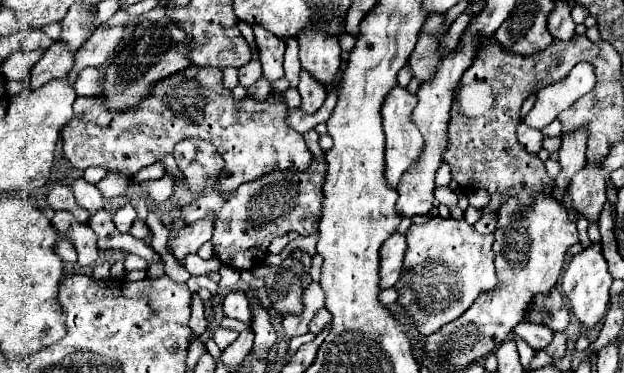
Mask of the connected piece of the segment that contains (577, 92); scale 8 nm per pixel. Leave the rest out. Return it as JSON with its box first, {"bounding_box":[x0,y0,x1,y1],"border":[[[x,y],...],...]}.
{"bounding_box":[523,64,595,128],"border":[[[577,64],[563,82],[551,84],[537,92],[537,102],[531,112],[523,118],[523,122],[531,128],[545,128],[551,124],[559,112],[569,108],[577,98],[587,94],[595,84],[595,74],[591,64]]]}

